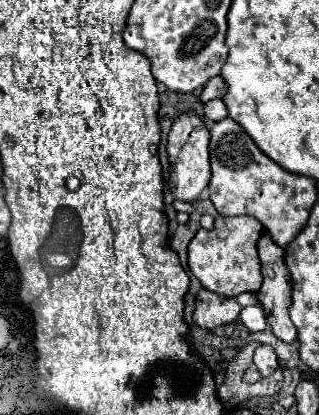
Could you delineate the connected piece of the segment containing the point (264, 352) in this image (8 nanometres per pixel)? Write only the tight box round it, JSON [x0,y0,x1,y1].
[254,344,278,376]

